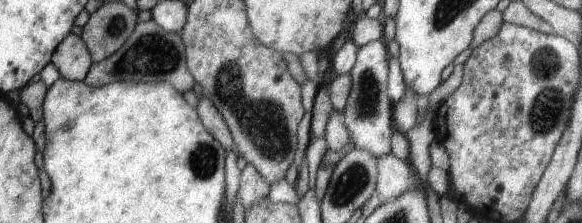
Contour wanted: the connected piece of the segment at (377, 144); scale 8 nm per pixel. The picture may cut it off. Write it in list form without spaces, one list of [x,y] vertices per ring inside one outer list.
[[[374,40],[358,48],[354,67],[349,71],[352,91],[342,111],[346,129],[356,149],[364,149],[372,155],[382,157],[391,153],[390,139],[395,128],[392,126],[394,100],[386,95],[386,77],[388,77],[388,53],[382,40]]]

